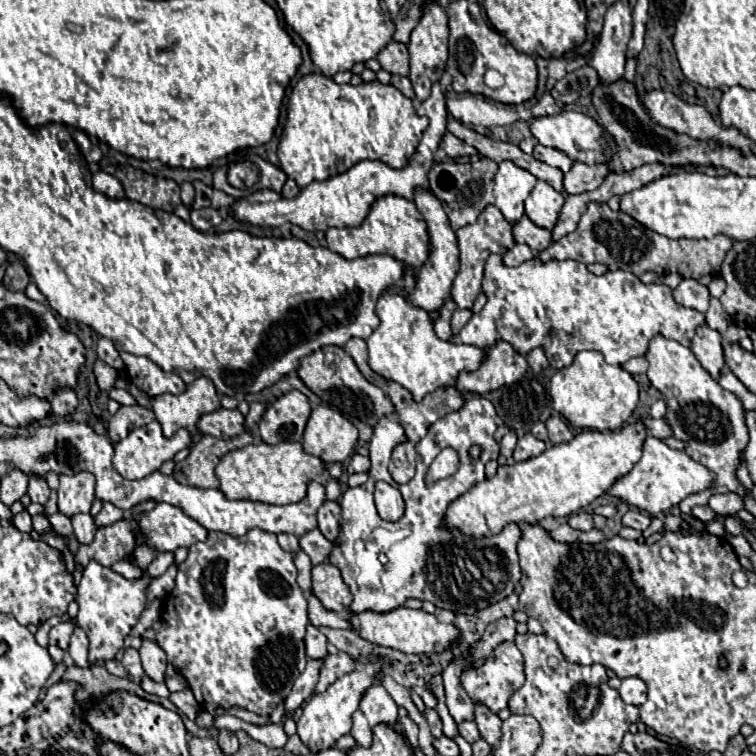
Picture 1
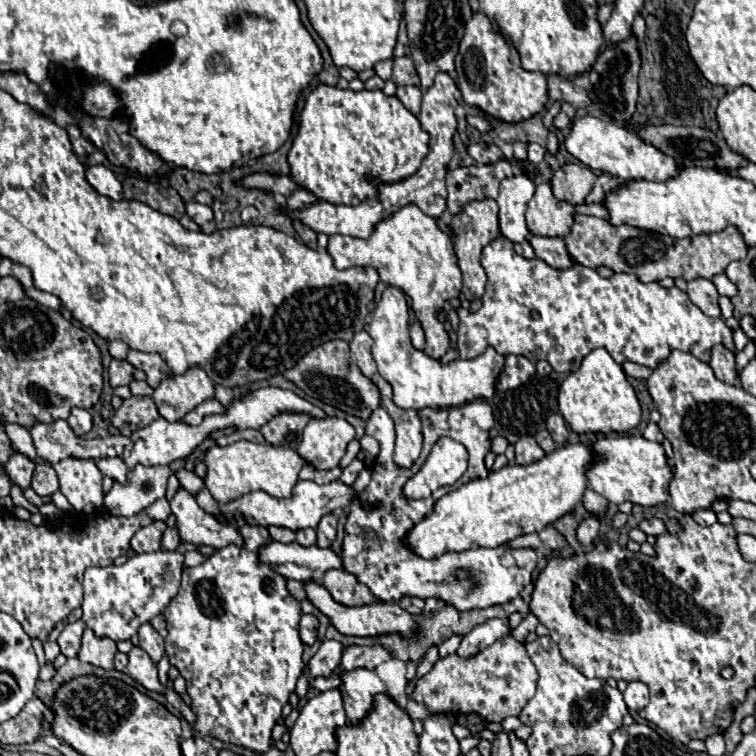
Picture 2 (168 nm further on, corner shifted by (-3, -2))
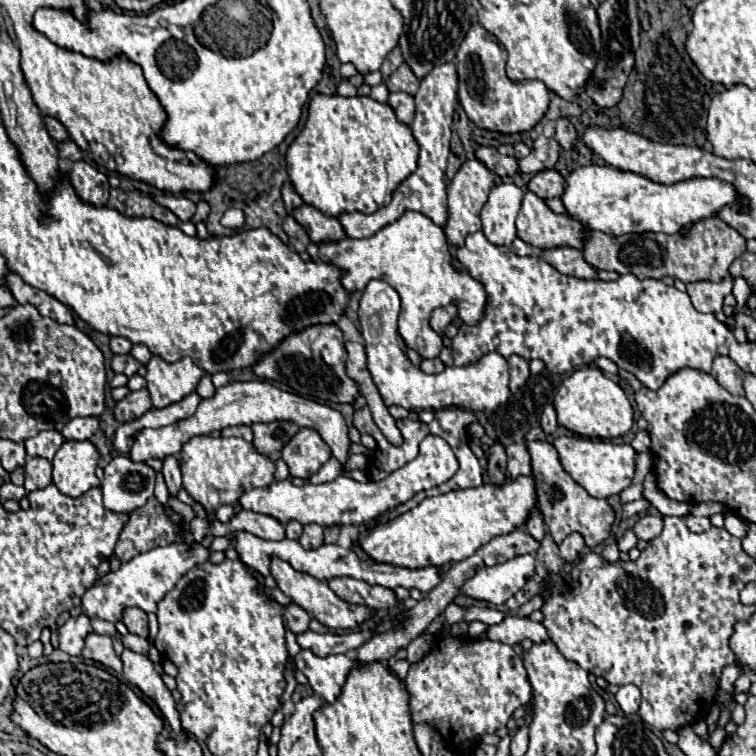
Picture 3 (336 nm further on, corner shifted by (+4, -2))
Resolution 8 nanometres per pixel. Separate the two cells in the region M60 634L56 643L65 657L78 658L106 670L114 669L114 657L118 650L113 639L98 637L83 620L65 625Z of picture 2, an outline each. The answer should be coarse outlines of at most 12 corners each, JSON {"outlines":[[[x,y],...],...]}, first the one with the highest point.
{"outlines":[[[83,620],[65,625],[56,643],[67,658],[78,658]],[[86,628],[78,659],[114,669],[116,641]]]}

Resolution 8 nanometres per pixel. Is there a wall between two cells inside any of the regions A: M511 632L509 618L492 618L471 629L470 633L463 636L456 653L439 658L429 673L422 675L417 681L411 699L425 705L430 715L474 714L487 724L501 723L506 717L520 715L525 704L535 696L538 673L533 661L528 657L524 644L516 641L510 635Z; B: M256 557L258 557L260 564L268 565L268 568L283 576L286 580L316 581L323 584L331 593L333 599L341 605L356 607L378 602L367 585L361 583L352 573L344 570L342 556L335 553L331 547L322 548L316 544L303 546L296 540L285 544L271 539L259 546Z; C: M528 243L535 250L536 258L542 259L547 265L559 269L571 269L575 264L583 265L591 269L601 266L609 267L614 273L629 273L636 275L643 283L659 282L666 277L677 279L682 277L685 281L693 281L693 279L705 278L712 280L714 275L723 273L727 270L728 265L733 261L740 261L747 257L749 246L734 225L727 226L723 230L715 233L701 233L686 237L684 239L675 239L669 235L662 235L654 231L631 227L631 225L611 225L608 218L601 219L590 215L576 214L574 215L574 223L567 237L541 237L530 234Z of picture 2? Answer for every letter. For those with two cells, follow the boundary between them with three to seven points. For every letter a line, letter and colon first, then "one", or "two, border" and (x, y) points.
A: two, border (509, 634), (495, 640), (470, 656), (465, 657), (456, 653)
B: two, border (343, 569), (331, 568), (322, 577), (322, 583)
C: two, border (564, 238), (566, 248), (576, 263)

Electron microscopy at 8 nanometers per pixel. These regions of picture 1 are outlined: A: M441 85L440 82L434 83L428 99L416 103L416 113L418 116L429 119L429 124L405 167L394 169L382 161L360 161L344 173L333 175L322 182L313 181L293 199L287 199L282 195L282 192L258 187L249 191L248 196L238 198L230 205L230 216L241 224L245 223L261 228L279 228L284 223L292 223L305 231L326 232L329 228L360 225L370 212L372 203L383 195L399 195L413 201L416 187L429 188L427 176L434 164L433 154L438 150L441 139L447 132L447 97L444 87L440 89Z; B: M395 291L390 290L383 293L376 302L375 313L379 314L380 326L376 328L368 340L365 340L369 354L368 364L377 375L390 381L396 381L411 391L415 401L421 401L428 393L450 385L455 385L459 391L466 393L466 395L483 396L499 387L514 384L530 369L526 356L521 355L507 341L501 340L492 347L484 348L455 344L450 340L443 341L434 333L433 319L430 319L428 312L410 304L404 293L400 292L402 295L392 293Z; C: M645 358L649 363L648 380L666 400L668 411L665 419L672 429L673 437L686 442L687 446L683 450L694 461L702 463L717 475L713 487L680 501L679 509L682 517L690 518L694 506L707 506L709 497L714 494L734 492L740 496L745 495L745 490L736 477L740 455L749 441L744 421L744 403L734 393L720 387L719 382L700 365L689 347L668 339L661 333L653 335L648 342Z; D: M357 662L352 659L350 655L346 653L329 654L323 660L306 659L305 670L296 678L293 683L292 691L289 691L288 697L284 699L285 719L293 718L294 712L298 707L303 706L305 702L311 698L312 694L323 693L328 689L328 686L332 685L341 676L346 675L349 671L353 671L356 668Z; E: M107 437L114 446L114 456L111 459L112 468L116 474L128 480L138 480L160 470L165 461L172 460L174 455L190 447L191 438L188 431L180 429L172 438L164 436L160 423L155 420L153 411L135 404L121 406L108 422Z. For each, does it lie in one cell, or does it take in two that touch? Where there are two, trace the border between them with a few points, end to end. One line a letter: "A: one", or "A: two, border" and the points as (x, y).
A: one
B: two, border (483, 348), (483, 356), (477, 367), (473, 370), (463, 370), (455, 378), (455, 384)
C: one
D: two, border (323, 660), (313, 689), (314, 693)
E: two, border (154, 420), (137, 426), (113, 444)

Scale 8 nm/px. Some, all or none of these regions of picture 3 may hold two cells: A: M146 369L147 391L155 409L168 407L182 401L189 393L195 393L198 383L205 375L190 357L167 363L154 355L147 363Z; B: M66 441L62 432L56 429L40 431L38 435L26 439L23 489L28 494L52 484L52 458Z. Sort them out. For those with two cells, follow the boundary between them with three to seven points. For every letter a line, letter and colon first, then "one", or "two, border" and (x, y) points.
A: one
B: two, border (27, 456), (42, 456), (51, 462)

